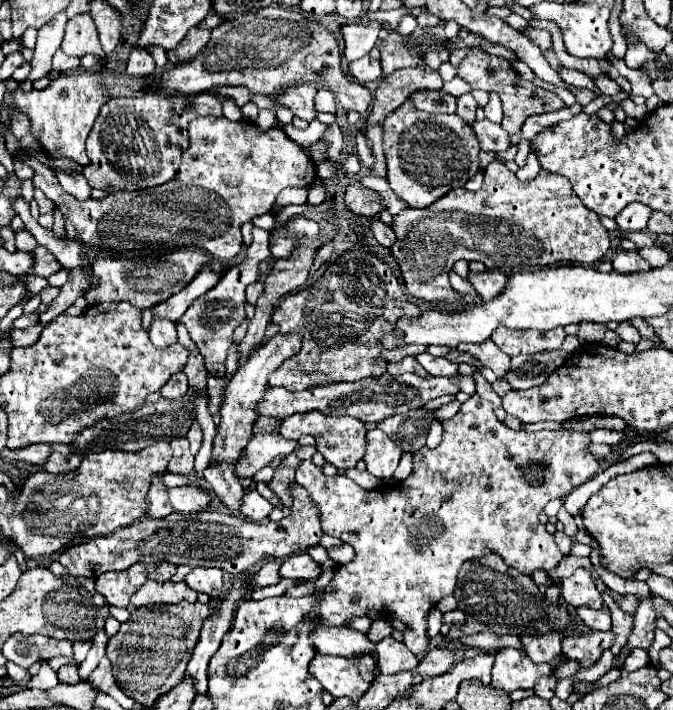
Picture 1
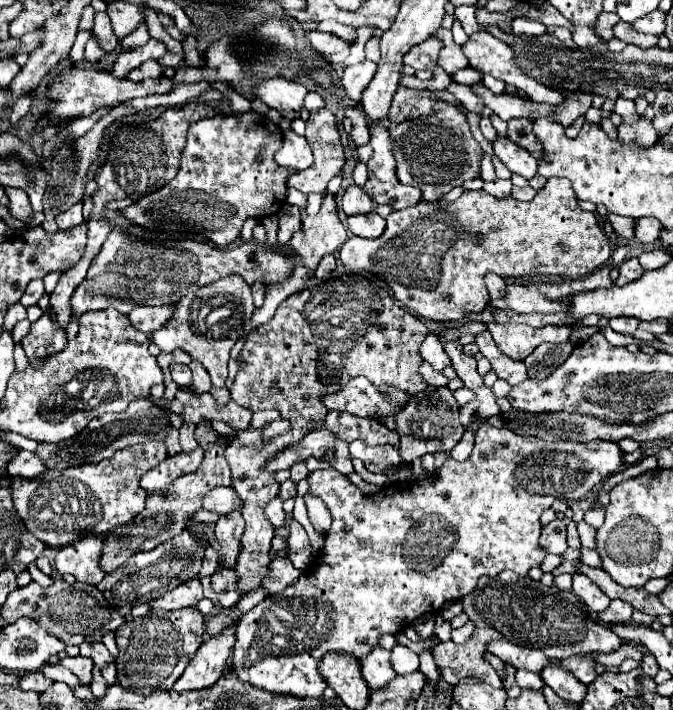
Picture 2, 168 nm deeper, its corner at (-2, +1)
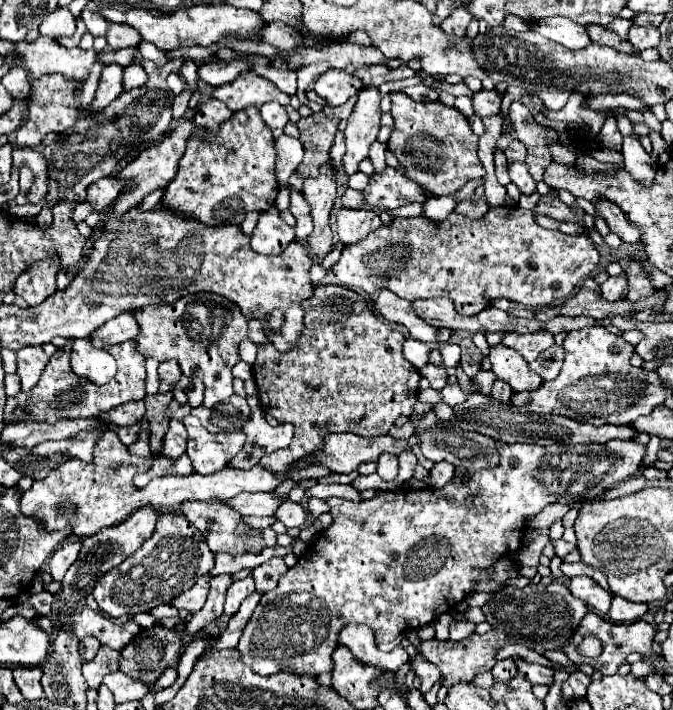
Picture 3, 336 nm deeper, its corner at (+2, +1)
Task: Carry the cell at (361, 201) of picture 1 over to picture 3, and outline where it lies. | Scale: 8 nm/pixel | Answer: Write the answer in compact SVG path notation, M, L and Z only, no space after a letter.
M347 189L343 195L343 207L347 209L361 209L365 205L365 197L361 191L355 189Z

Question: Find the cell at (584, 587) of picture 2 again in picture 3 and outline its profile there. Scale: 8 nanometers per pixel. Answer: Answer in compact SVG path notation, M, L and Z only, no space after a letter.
M573 577L569 581L569 589L571 593L585 601L585 605L595 611L597 615L607 615L609 613L609 607L611 607L611 599L613 595L609 591L605 591L599 583L595 583L593 579L589 577Z

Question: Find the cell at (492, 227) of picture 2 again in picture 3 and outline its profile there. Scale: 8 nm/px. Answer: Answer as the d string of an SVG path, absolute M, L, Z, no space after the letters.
M555 191L549 197L541 197L541 203L533 211L525 211L519 207L509 207L509 209L497 207L487 211L477 221L471 221L457 213L451 213L449 219L439 225L421 217L395 219L391 227L381 225L377 231L369 233L363 241L347 245L343 249L341 259L333 265L331 271L339 279L341 287L363 291L363 293L391 289L397 297L407 301L449 297L459 315L477 315L499 297L505 297L513 303L533 307L533 309L549 307L573 295L573 291L595 271L599 263L599 251L595 249L587 233L579 237L571 237L557 229L543 229L533 221L533 213L545 213L559 221L575 223L573 209L561 203Z

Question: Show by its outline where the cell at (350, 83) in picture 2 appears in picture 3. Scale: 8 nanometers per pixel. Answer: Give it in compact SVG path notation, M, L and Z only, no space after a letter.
M329 69L315 81L315 93L331 107L343 105L351 95L359 93L361 81L345 71Z

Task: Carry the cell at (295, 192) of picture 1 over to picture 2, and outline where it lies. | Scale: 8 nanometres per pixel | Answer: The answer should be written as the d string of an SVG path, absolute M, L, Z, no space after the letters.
M319 109L319 111L313 111L309 121L307 121L307 131L305 131L305 139L309 141L311 149L313 149L313 155L315 155L315 163L305 169L305 171L299 171L297 175L291 175L287 179L287 187L293 187L301 193L325 193L327 189L327 183L341 173L343 165L345 165L345 153L343 153L343 145L341 145L341 137L339 137L339 127L337 127L337 119L335 115L329 111L329 109Z

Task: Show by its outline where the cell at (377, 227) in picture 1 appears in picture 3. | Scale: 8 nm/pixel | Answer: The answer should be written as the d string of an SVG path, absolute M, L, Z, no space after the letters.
M339 209L337 213L337 235L345 245L365 239L379 227L381 219L373 209Z

